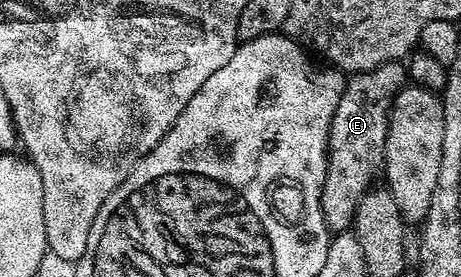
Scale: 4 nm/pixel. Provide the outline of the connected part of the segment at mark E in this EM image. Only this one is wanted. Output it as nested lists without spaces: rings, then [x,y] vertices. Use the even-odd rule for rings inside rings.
[[[400,61],[388,62],[374,70],[352,75],[346,81],[345,91],[339,100],[339,108],[335,108],[335,116],[331,120],[327,176],[321,193],[321,207],[330,231],[345,232],[352,227],[355,212],[359,208],[359,200],[376,183],[373,181],[382,177],[385,168],[385,145],[389,135],[389,111],[393,108],[393,101],[397,99],[397,93],[406,84],[407,70]]]

